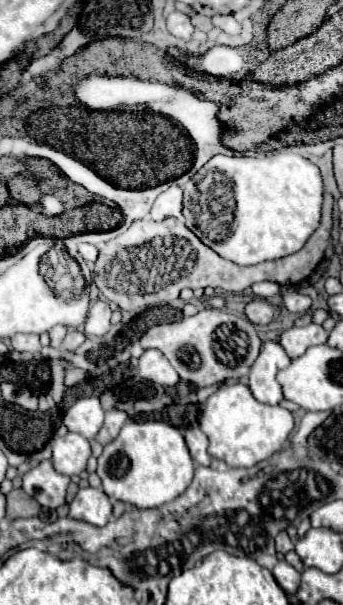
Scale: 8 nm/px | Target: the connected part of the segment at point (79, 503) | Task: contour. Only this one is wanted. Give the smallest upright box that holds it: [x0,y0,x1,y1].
[70,488,112,526]

